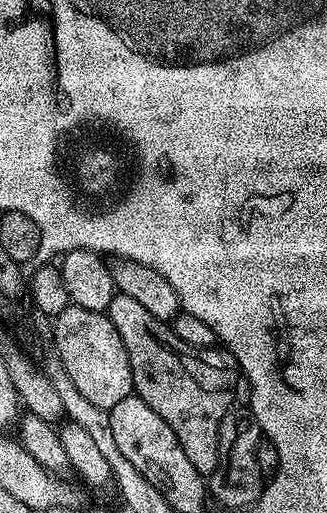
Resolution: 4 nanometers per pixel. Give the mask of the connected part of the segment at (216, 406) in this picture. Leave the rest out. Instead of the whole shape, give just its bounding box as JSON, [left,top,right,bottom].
[108,293,240,476]

